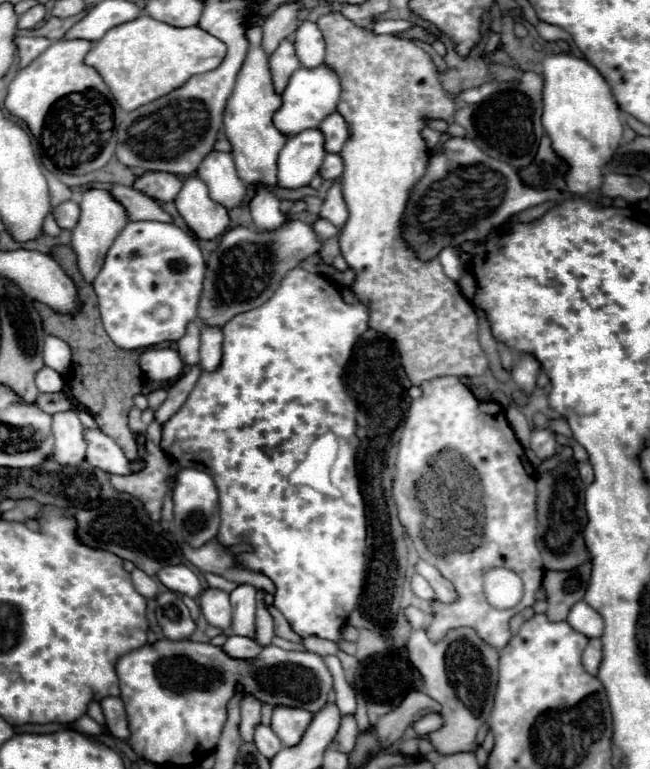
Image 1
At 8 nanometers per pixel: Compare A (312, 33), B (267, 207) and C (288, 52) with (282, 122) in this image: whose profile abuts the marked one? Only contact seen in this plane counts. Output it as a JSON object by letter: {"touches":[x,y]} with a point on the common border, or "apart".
{"A":{"touches":[309,67]},"B":"apart","C":{"touches":[288,80]}}

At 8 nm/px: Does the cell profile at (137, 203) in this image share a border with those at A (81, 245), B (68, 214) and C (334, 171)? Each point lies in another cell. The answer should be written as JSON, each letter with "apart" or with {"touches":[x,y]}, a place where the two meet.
{"A":{"touches":[115,197]},"B":"apart","C":"apart"}

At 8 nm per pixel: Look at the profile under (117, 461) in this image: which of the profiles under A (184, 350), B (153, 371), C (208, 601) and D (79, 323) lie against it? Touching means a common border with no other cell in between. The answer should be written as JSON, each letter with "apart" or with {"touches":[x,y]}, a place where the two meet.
{"A":"apart","B":"apart","C":"apart","D":{"touches":[116,444]}}

